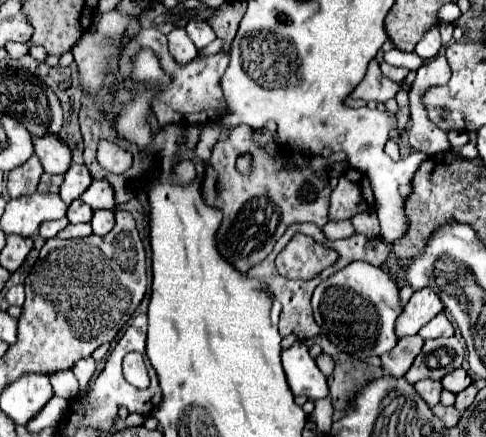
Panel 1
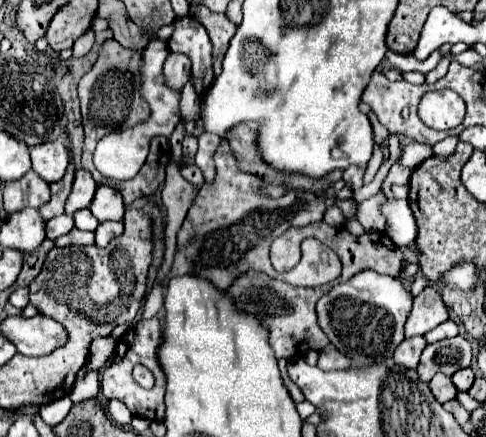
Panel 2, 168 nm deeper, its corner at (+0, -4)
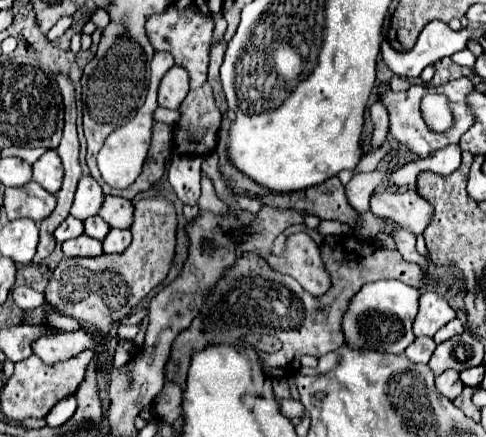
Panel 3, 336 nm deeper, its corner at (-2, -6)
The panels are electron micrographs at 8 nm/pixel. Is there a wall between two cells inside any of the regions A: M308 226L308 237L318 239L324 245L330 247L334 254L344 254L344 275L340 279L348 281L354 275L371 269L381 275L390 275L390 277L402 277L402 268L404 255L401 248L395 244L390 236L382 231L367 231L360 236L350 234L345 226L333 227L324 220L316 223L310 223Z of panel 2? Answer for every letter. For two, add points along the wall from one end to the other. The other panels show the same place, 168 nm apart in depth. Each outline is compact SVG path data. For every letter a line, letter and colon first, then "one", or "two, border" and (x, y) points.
A: one

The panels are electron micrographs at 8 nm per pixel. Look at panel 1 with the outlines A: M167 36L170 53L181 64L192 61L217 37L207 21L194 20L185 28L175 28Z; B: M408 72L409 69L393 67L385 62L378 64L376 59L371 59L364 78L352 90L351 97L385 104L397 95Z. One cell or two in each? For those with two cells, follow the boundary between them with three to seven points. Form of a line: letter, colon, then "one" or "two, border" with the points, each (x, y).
A: two, border (185, 28), (186, 35), (199, 50)
B: two, border (379, 64), (378, 66), (383, 76), (387, 76), (400, 84)

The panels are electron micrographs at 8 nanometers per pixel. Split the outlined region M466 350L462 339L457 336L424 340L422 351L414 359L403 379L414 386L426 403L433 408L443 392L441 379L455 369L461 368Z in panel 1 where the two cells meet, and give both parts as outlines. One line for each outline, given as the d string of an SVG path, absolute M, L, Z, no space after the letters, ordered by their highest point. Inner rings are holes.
M460 337L424 340L422 351L418 353L403 379L412 385L424 379L441 382L448 373L461 368L465 356L465 344Z
M424 379L415 383L414 390L426 403L426 406L433 408L440 401L440 394L443 392L441 382Z

